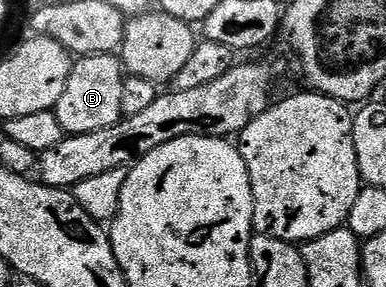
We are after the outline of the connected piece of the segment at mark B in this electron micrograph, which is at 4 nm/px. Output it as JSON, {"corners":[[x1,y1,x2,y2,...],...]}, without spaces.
{"corners":[[116,54,78,58,67,77,67,89,63,89,63,97,59,97,55,108,65,134,95,133,95,129,107,129,118,123,123,117,123,81,126,74]]}

